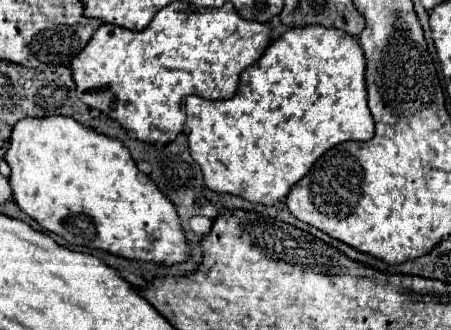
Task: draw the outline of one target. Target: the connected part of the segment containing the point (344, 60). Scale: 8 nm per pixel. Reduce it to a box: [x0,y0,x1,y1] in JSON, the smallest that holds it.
[185,26,375,204]

